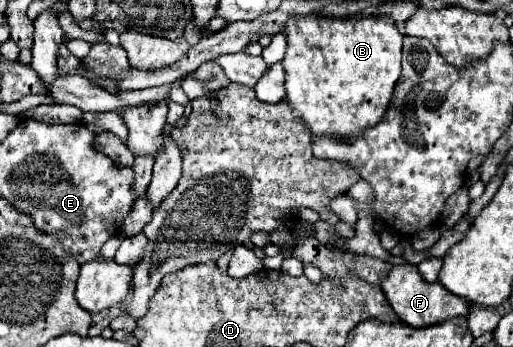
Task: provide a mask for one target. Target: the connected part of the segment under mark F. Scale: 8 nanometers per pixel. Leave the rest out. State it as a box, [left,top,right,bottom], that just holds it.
[381,265,469,327]

